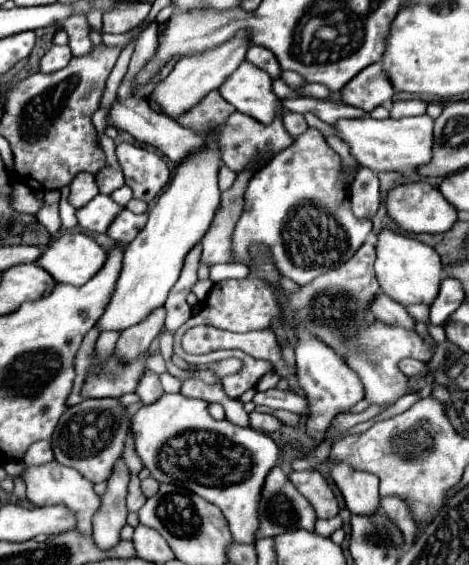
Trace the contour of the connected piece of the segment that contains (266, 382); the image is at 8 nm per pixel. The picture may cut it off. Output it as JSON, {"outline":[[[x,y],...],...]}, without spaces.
{"outline":[[[270,371],[270,373],[266,373],[266,377],[262,377],[260,381],[258,381],[258,385],[256,385],[256,391],[266,391],[266,389],[272,389],[274,387],[274,381],[278,383],[282,377],[276,373],[276,371]]]}

